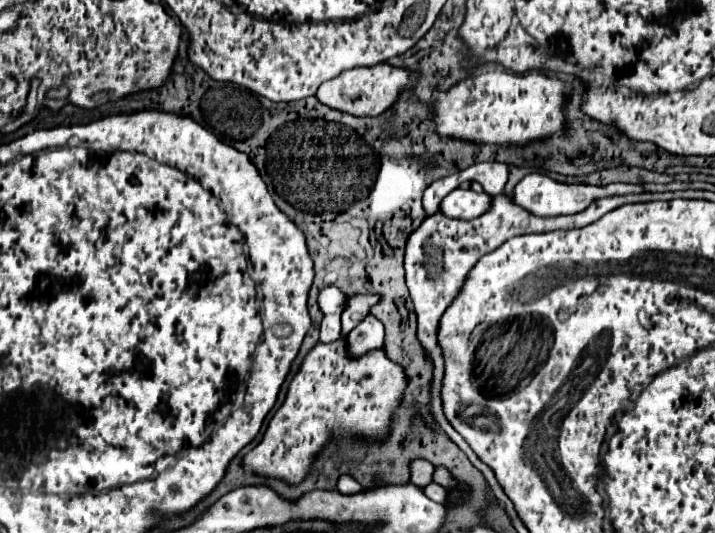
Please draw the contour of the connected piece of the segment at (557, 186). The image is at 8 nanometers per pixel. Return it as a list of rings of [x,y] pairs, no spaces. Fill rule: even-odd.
[[[528,174],[524,176],[512,190],[512,202],[524,210],[528,210],[534,216],[560,216],[560,214],[576,214],[586,210],[594,200],[606,198],[606,196],[626,196],[626,194],[640,194],[640,192],[656,192],[656,184],[608,184],[608,186],[568,186],[550,180],[542,174]]]

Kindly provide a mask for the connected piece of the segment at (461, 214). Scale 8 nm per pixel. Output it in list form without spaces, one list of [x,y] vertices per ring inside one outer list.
[[[456,188],[444,200],[440,202],[440,212],[448,218],[460,218],[460,220],[472,220],[484,214],[490,206],[490,196],[486,192],[476,194],[472,190]]]

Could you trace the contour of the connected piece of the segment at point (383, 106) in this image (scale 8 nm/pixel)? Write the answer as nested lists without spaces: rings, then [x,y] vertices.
[[[376,64],[376,66],[368,66],[368,68],[352,68],[352,70],[344,70],[334,80],[328,80],[326,84],[322,84],[316,92],[316,98],[324,106],[346,112],[346,114],[378,116],[396,102],[398,94],[404,88],[414,88],[416,78],[418,76],[412,74],[410,70],[400,70],[400,68],[394,68],[390,64]]]

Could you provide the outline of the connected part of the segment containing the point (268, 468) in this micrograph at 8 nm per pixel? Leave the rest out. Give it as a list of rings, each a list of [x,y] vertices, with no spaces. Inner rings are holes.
[[[346,338],[332,344],[316,344],[304,358],[300,372],[290,382],[280,410],[272,416],[262,442],[244,456],[242,466],[264,478],[280,478],[288,484],[300,484],[308,474],[316,454],[332,436],[384,438],[390,428],[392,410],[398,408],[406,388],[406,374],[390,362],[384,350],[352,362],[344,354]]]

